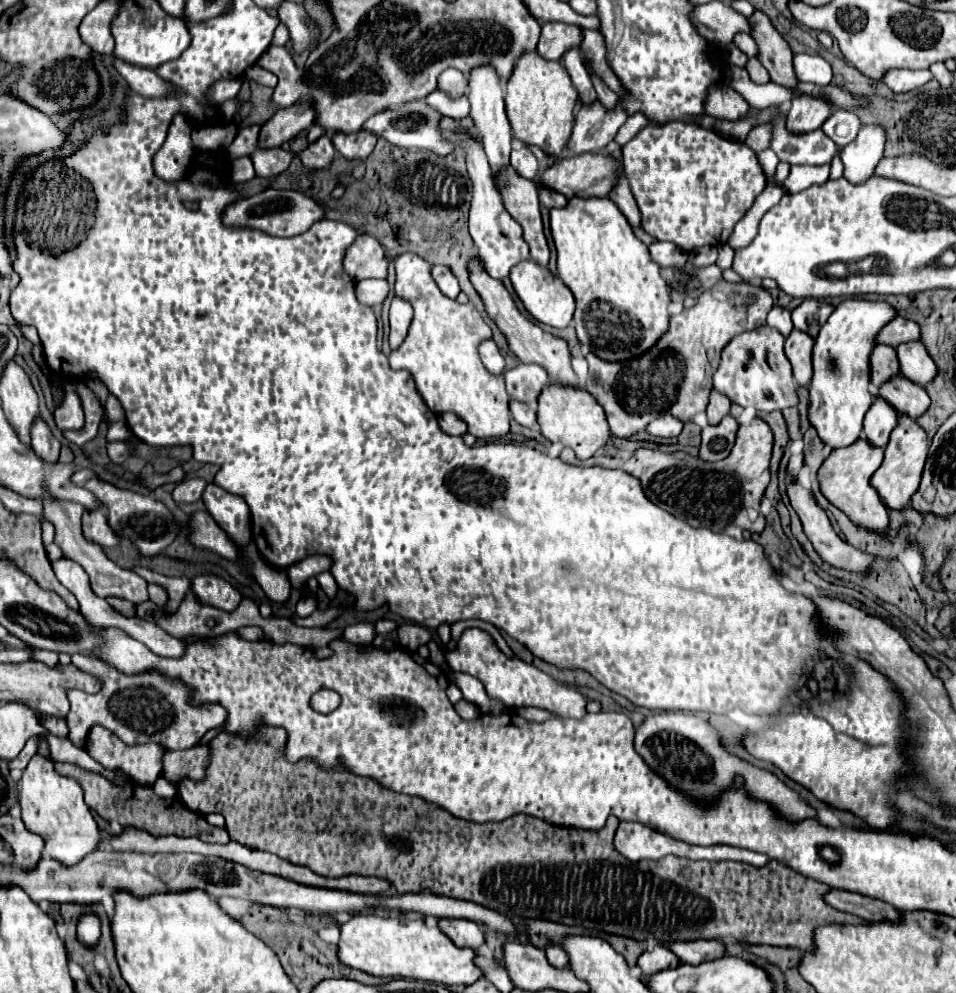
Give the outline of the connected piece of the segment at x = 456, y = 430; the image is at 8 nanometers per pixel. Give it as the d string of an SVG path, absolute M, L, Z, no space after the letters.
M448 413L448 415L438 415L438 425L440 425L440 429L444 431L444 433L448 433L448 435L464 435L468 429L464 427L464 421L458 417L458 415L452 415L452 413Z

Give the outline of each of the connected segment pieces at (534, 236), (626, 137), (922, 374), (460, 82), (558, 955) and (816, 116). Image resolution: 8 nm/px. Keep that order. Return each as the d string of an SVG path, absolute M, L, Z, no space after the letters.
M512 167L502 171L500 177L500 195L504 201L504 207L510 211L510 215L520 223L524 231L524 241L530 247L530 259L534 259L540 265L548 265L548 243L542 229L542 217L540 217L540 199L538 199L538 187L516 175Z
M636 113L636 115L632 115L632 117L628 117L626 119L626 123L620 127L620 131L616 133L616 143L618 145L626 145L642 127L646 127L646 125L650 125L650 121L642 115L642 113Z
M908 341L896 347L900 373L912 383L926 387L936 377L936 363L926 353L926 347L920 341Z
M446 69L440 79L438 79L438 87L448 91L452 97L458 97L458 95L464 95L466 93L466 87L468 87L468 81L466 77L456 71L456 69Z
M556 943L546 945L546 957L554 967L566 967L568 965L568 953L564 951L564 947L560 947Z
M812 95L794 97L790 113L786 115L788 131L792 133L816 131L830 117L830 113L832 113L832 107L826 103L826 99L812 97Z

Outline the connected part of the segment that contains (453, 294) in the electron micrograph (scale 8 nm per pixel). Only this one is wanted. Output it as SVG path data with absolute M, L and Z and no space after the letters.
M436 265L434 267L434 281L442 289L442 293L448 295L450 299L458 297L460 287L458 287L458 279L452 275L452 269L448 269L446 265Z

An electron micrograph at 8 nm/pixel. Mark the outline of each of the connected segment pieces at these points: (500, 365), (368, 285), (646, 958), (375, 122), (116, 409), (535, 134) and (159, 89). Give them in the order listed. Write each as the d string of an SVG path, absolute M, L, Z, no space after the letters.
M490 339L490 341L484 341L480 345L480 359L484 363L484 367L492 373L492 375L504 375L506 371L506 363L504 363L504 357L500 355L496 343Z
M364 279L355 285L355 293L360 303L366 305L382 305L390 293L390 285L384 279Z
M656 945L652 951L642 953L640 959L638 959L638 967L648 977L654 975L654 973L660 973L664 969L678 967L678 965L680 965L680 959L676 959L676 955L664 945Z
M420 99L420 101L408 101L396 109L384 109L380 113L376 113L372 119L368 119L364 123L364 129L386 137L392 145L396 145L400 149L430 151L438 157L446 157L456 149L456 145L454 145L454 141L448 141L444 137L444 133L440 129L440 119L442 119L442 115L436 109L432 109L430 105L426 105L424 99Z
M108 395L106 399L106 417L108 417L108 423L116 423L116 421L124 421L124 411L122 411L122 405L118 399L114 399L114 395Z
M536 51L518 59L512 77L506 83L506 113L514 139L524 145L536 145L546 155L560 157L574 125L576 89L560 61L546 61Z
M114 57L114 67L128 81L132 91L136 91L136 93L140 93L144 97L162 97L170 87L152 69L130 65L130 63L126 63L126 61L118 59L118 57Z

